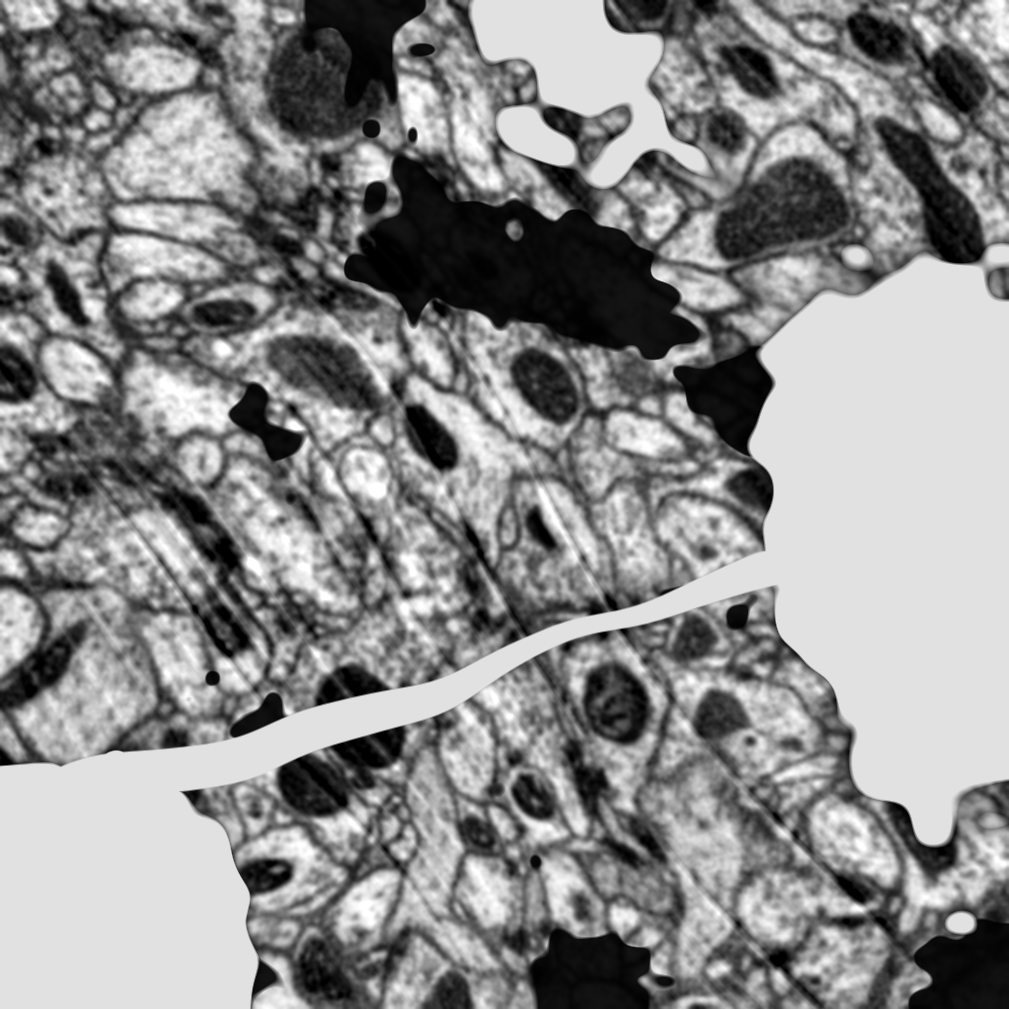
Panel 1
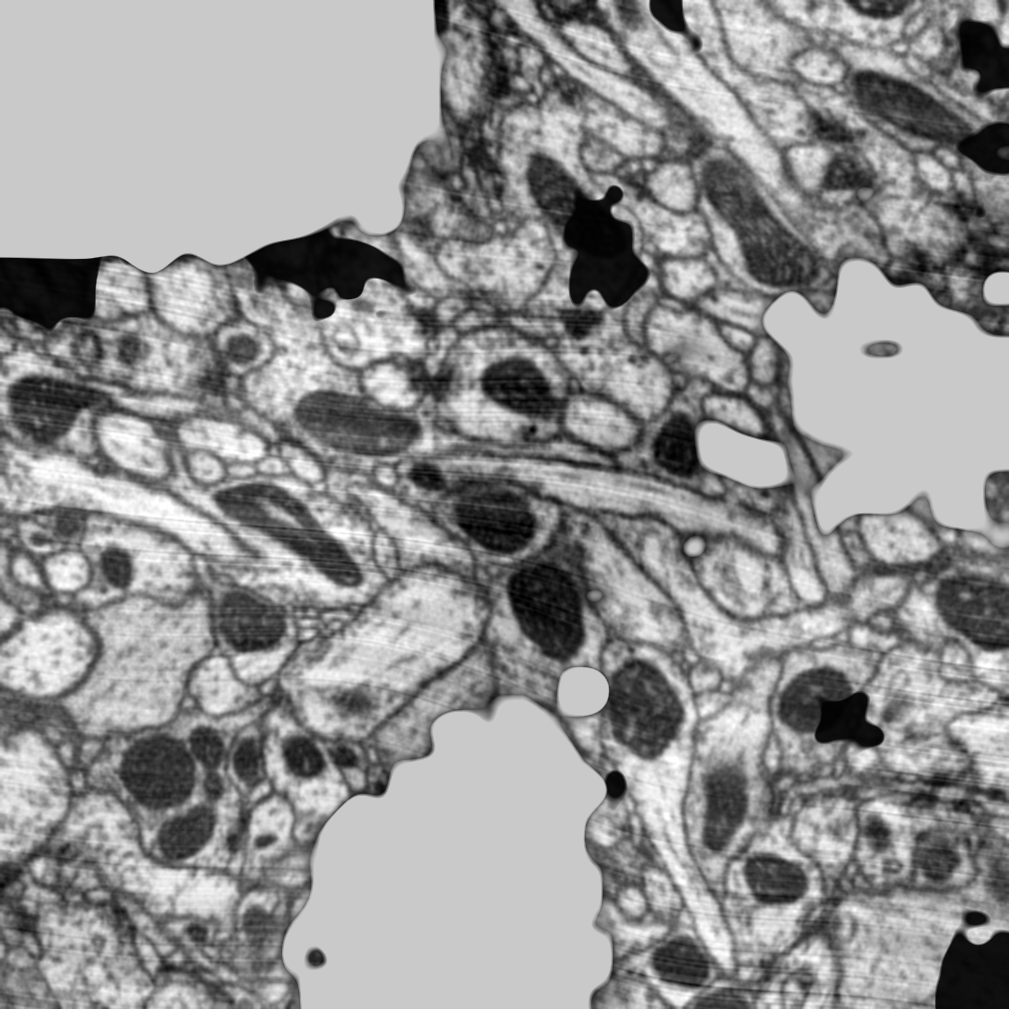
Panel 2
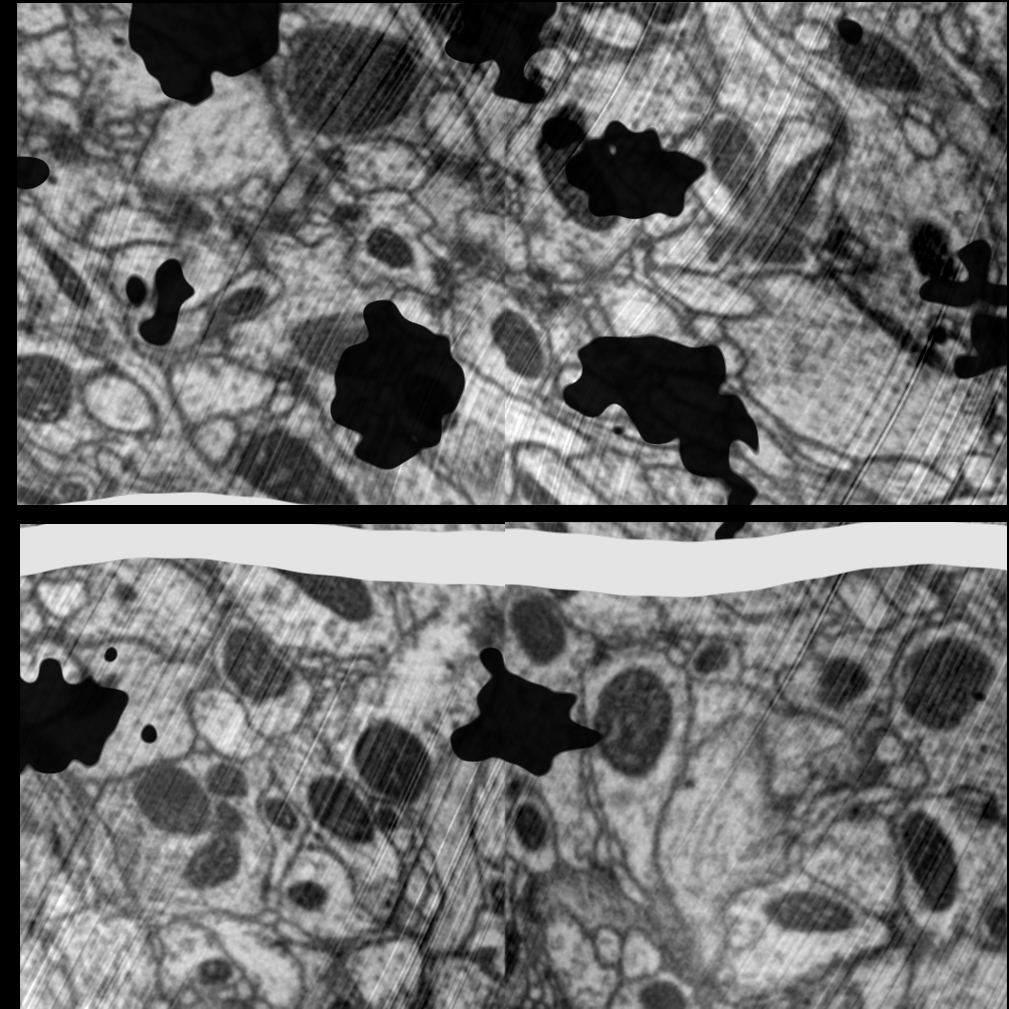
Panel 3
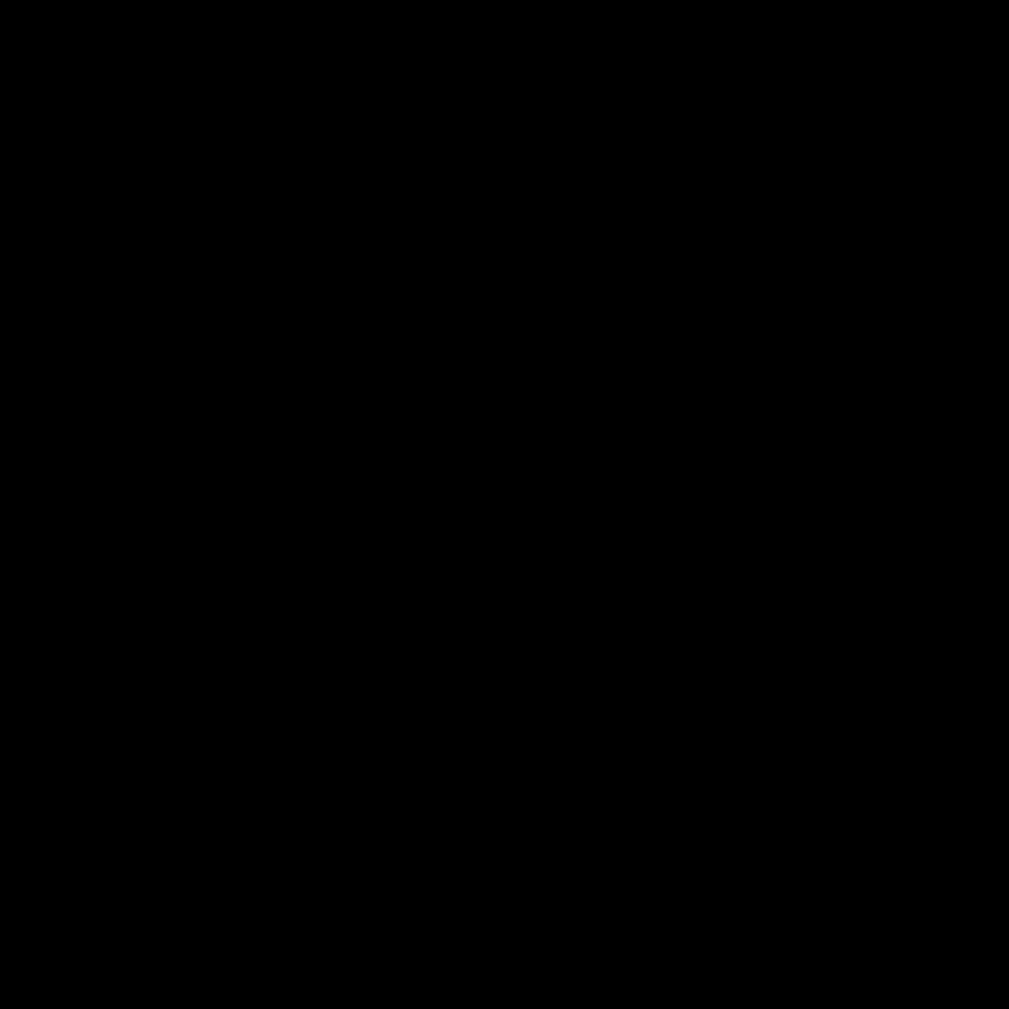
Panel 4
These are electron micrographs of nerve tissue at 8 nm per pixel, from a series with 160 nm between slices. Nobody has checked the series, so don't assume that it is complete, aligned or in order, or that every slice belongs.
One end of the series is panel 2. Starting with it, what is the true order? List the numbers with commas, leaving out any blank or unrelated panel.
2, 3, 1

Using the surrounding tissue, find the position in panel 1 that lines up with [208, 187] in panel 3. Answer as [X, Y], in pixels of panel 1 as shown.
[197, 184]

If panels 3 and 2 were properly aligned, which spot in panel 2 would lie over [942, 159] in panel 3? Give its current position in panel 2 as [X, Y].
[956, 189]

